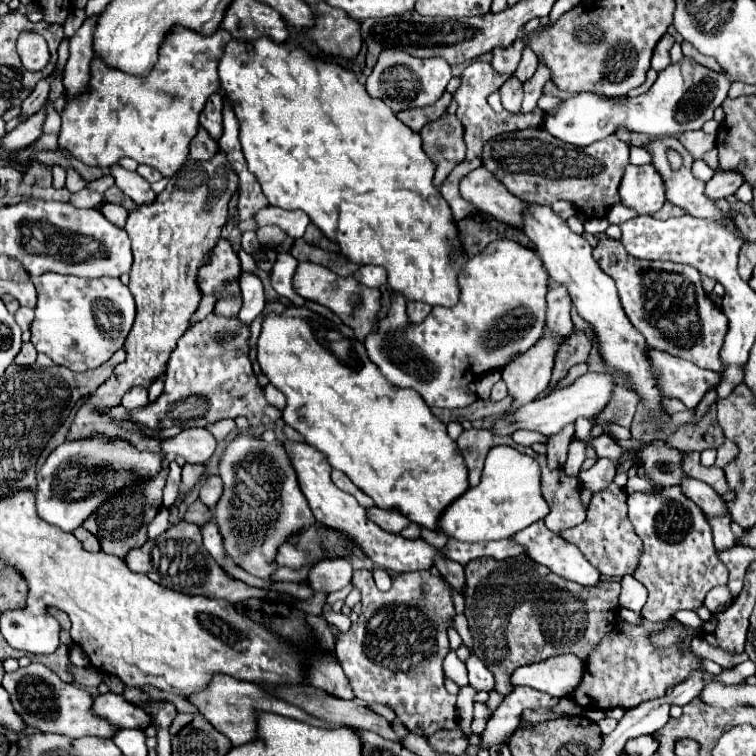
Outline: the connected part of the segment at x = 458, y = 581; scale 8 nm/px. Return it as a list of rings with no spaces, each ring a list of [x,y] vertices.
[[[438,559],[436,561],[436,569],[440,569],[442,577],[448,581],[448,585],[452,589],[456,589],[460,595],[464,595],[466,591],[466,575],[464,575],[464,567],[454,563],[454,561],[448,561],[448,559]]]

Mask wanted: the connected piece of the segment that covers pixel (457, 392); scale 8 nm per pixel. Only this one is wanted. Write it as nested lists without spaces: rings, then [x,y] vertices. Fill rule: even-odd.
[[[498,239],[482,253],[468,259],[462,273],[458,273],[458,287],[460,299],[454,307],[432,307],[430,315],[422,323],[408,323],[404,331],[368,333],[364,341],[370,361],[382,371],[382,375],[396,387],[410,387],[418,391],[428,407],[456,409],[474,403],[476,395],[470,395],[468,379],[464,379],[464,375],[474,365],[482,365],[482,375],[486,371],[502,369],[514,355],[526,353],[540,339],[544,329],[548,273],[540,257],[516,241]]]

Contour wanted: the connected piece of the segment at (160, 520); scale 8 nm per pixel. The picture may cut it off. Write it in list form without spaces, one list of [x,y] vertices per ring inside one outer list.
[[[162,507],[162,509],[158,511],[158,515],[154,517],[152,525],[148,527],[148,537],[154,539],[154,537],[158,537],[160,533],[164,533],[166,529],[168,529],[168,509]]]

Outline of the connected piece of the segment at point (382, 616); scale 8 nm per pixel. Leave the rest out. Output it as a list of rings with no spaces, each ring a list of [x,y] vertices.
[[[360,569],[354,571],[352,583],[362,591],[362,621],[358,619],[350,631],[338,633],[336,637],[336,655],[352,683],[354,695],[368,703],[380,703],[390,707],[396,717],[408,727],[410,733],[430,737],[438,729],[458,729],[456,723],[456,695],[450,695],[444,687],[442,661],[450,651],[448,645],[448,627],[456,617],[452,603],[452,589],[444,583],[442,577],[430,575],[430,571],[400,573],[392,577],[390,591],[380,591],[372,579],[372,571]]]

